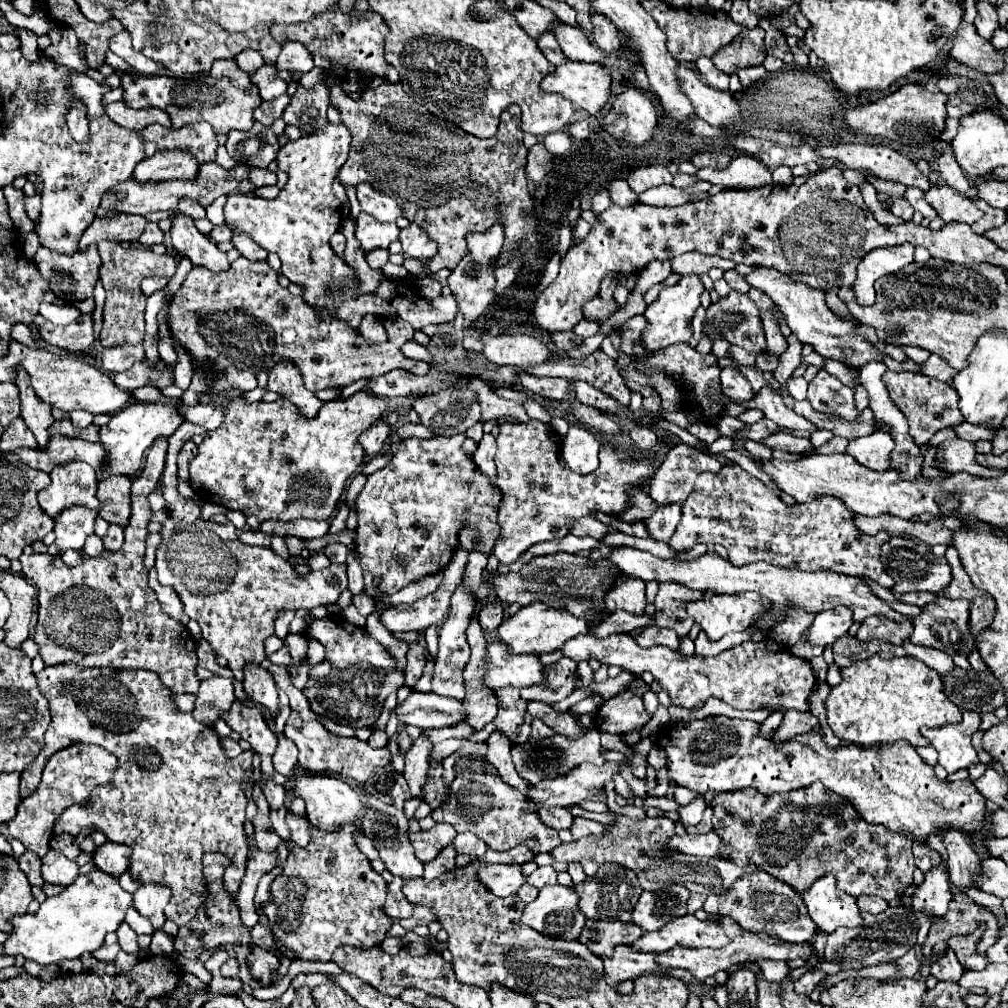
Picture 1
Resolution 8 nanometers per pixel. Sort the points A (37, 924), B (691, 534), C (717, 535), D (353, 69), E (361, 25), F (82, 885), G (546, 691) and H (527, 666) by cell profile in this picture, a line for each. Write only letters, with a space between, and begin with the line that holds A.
A F
B C
D E
G
H

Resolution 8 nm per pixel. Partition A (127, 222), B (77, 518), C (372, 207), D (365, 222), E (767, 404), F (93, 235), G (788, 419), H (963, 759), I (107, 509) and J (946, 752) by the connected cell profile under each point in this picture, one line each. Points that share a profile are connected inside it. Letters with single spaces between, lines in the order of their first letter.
A F
B
C
D
E G
H J
I

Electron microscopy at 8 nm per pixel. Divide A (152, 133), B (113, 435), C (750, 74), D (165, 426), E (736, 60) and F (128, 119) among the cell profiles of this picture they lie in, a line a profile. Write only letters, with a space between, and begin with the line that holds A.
A
B D
C
E
F

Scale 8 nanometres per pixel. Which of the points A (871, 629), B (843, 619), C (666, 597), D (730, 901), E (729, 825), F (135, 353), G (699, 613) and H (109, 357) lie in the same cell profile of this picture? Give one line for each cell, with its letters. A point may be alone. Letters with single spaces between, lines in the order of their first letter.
A
B
C
D
E
F H
G

